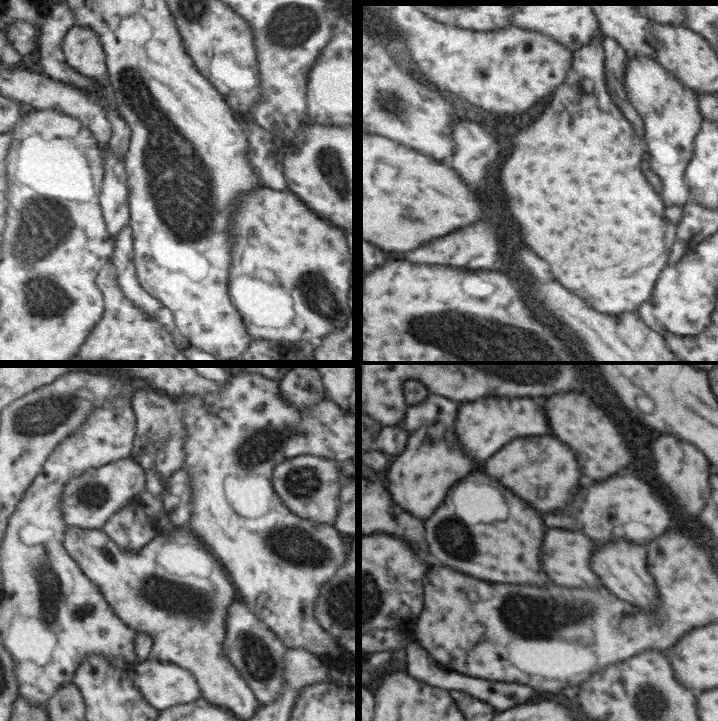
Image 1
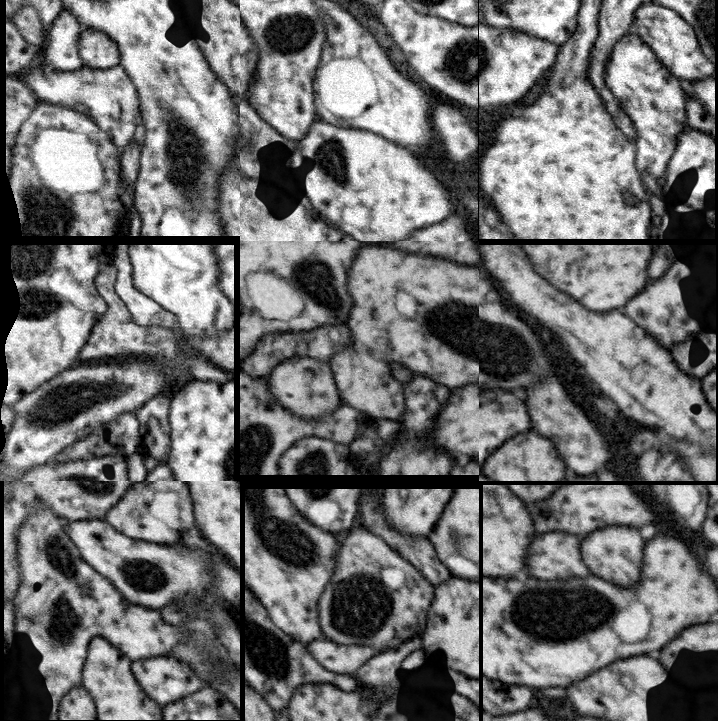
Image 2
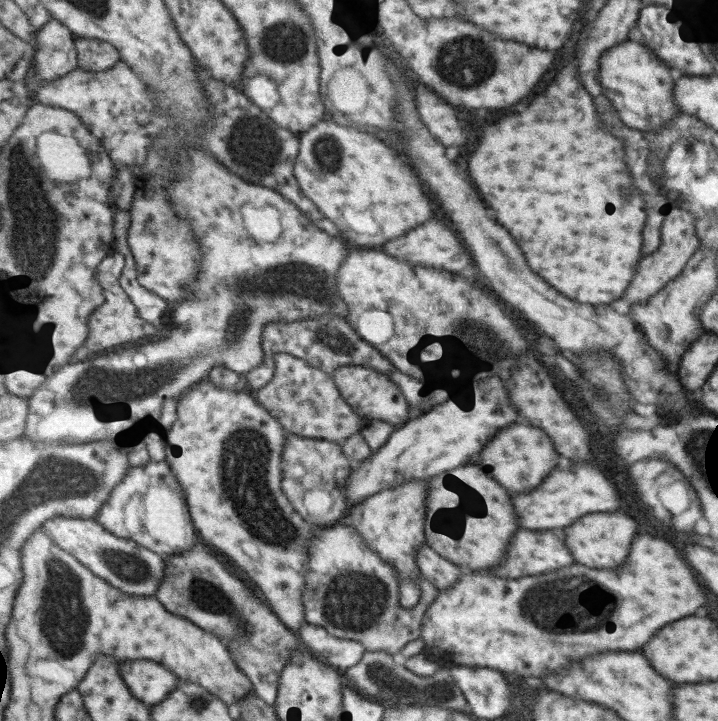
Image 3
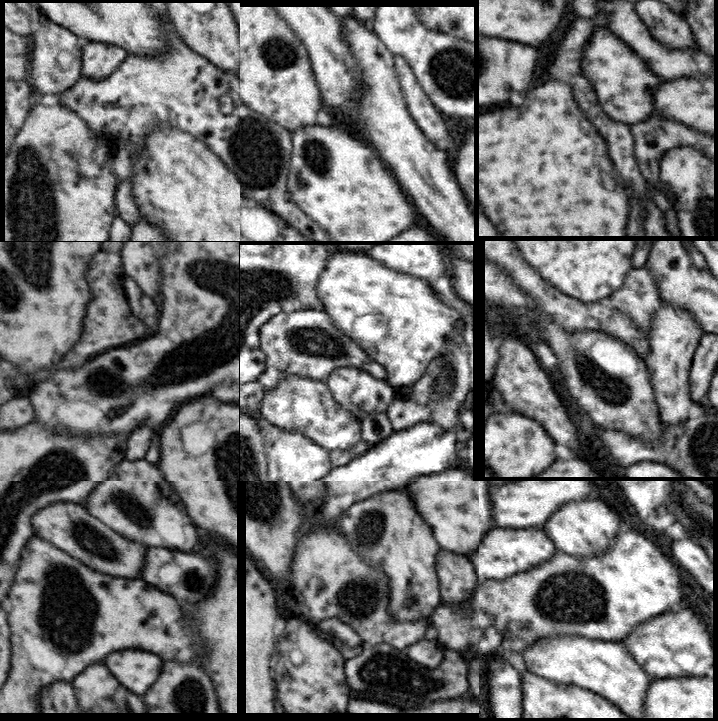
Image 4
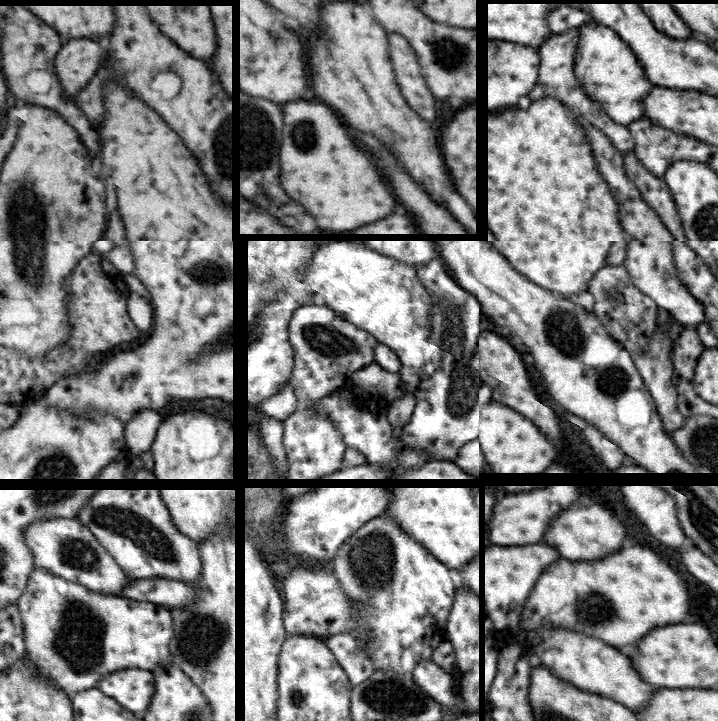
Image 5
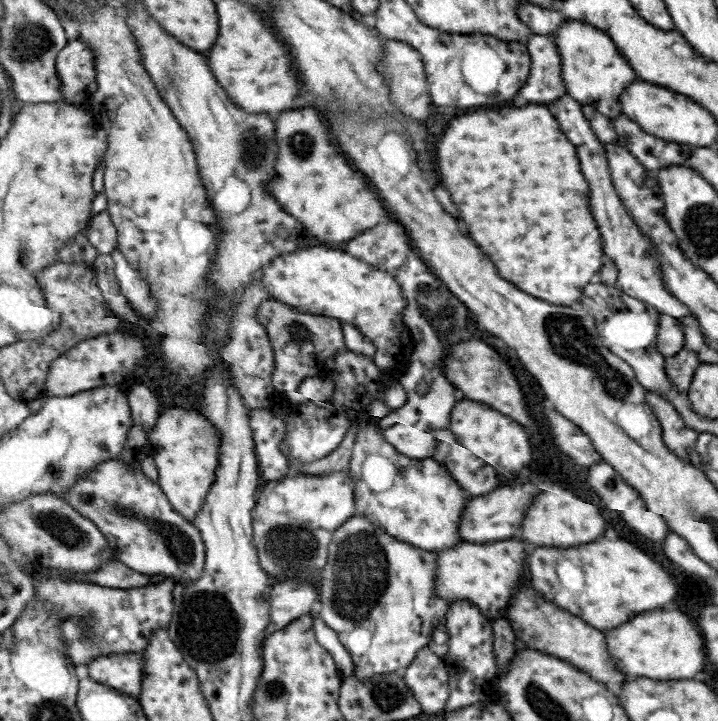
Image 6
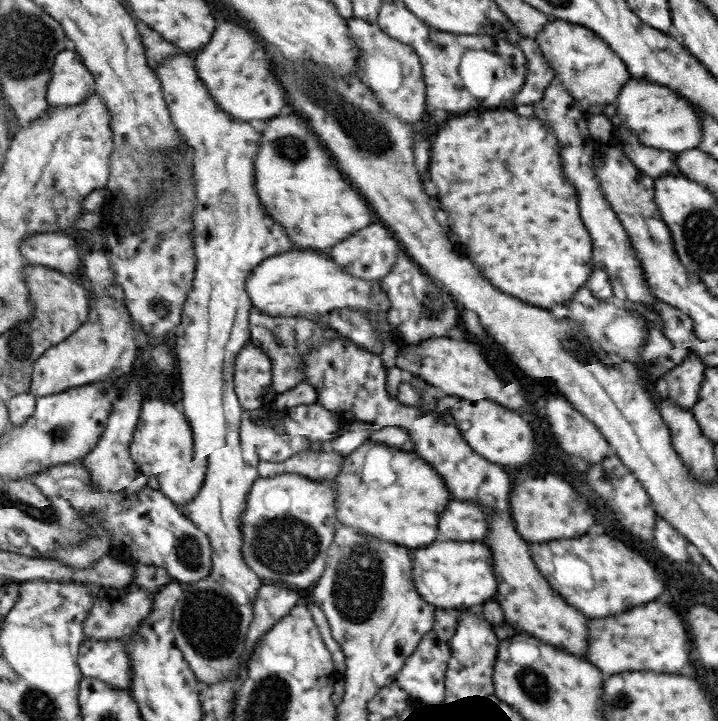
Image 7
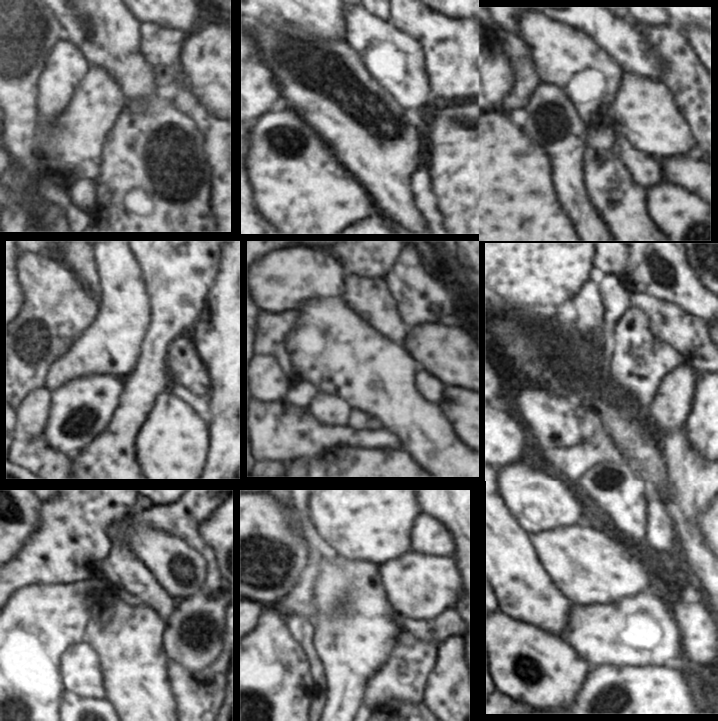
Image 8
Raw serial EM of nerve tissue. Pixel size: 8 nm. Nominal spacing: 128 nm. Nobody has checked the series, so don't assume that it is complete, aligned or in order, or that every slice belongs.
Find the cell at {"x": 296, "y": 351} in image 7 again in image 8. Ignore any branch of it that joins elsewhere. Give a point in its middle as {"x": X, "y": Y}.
{"x": 272, "y": 333}

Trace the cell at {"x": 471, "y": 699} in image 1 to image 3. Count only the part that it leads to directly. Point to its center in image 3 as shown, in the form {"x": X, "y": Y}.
{"x": 380, "y": 677}

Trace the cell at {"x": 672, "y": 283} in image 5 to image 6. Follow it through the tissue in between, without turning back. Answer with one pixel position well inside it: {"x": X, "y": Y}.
{"x": 640, "y": 275}

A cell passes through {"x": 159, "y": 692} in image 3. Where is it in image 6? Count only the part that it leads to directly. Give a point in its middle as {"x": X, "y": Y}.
{"x": 123, "y": 671}

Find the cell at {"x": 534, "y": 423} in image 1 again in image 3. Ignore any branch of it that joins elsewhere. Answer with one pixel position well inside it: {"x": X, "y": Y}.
{"x": 451, "y": 434}

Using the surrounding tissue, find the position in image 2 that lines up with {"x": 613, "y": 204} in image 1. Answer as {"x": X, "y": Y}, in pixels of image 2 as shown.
{"x": 606, "y": 197}

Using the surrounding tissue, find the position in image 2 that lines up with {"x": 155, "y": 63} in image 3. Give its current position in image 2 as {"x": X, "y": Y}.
{"x": 160, "y": 58}

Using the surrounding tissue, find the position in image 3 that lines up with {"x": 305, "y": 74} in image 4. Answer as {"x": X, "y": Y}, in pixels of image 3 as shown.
{"x": 310, "y": 67}

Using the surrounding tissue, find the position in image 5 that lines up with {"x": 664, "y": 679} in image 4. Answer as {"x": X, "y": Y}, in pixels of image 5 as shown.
{"x": 684, "y": 693}

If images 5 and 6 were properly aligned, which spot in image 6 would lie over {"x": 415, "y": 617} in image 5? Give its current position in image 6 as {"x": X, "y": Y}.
{"x": 409, "y": 608}

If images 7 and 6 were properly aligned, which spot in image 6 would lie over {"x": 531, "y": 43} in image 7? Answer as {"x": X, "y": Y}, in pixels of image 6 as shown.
{"x": 531, "y": 39}

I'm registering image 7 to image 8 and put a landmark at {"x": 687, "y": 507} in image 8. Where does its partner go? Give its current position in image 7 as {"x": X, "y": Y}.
{"x": 687, "y": 513}

